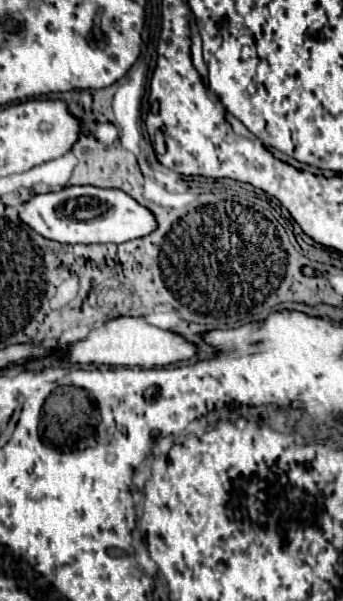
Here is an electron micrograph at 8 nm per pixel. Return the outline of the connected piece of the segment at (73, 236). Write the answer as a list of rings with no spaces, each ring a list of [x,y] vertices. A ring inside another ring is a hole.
[[[93,185],[65,187],[57,193],[35,195],[19,213],[23,223],[47,239],[59,243],[125,243],[145,237],[157,229],[157,217],[121,189],[101,189]]]

